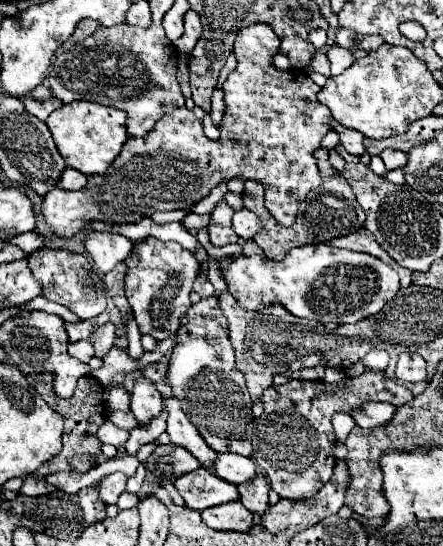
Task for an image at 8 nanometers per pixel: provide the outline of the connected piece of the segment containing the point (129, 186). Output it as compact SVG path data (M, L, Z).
M257 23L245 27L245 39L235 39L233 53L237 57L237 67L229 73L229 79L223 83L225 91L225 117L221 123L221 139L211 141L203 133L203 125L195 119L193 111L187 107L175 109L163 115L155 127L143 137L129 137L111 163L105 175L89 175L87 185L79 191L63 191L53 189L45 195L41 213L49 225L49 229L61 237L71 237L77 231L85 229L91 221L103 221L105 225L121 225L135 223L143 217L149 217L157 211L171 211L179 207L191 207L197 201L205 199L209 191L221 181L229 181L233 177L255 179L265 187L267 193L267 211L275 217L277 223L289 227L295 221L297 207L305 199L311 189L321 185L321 177L317 171L317 161L313 151L319 149L321 139L329 131L331 111L317 101L319 85L315 85L303 71L275 71L271 67L271 59L279 49L279 37L265 23Z

